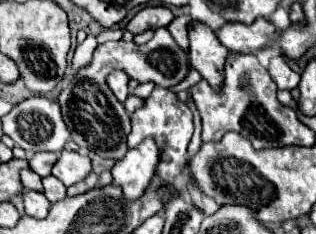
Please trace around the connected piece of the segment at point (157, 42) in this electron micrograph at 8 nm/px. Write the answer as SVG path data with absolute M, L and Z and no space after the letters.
M164 27L156 29L154 37L144 45L120 39L120 41L106 41L96 47L92 61L86 67L78 69L74 79L62 89L58 103L62 107L62 117L72 133L74 143L108 159L122 159L126 155L128 151L126 137L130 131L128 123L130 117L126 109L116 99L112 99L112 91L106 83L108 73L116 69L124 71L130 79L138 79L140 83L154 81L160 87L172 87L180 83L188 73L184 51L176 45L172 35Z

